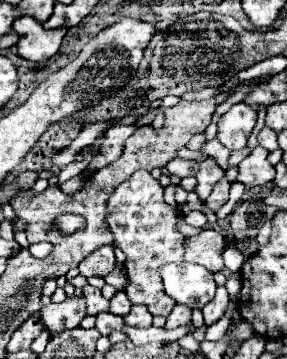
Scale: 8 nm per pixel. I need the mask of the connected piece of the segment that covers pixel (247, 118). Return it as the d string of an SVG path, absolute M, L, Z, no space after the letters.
M238 103L226 115L222 115L218 123L218 141L232 151L244 149L254 125L256 111L246 103Z

